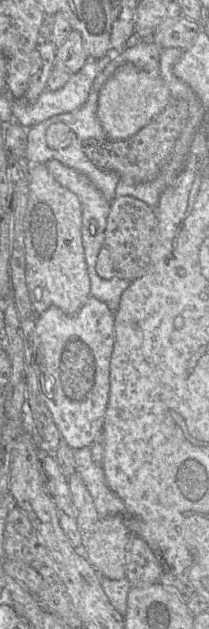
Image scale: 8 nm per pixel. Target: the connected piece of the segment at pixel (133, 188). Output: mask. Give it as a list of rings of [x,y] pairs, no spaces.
[[[160,174],[153,181],[140,183],[128,183],[120,179],[117,183],[115,193],[116,196],[131,196],[155,208],[160,195],[166,188],[172,185],[174,181],[175,178],[167,174]]]

